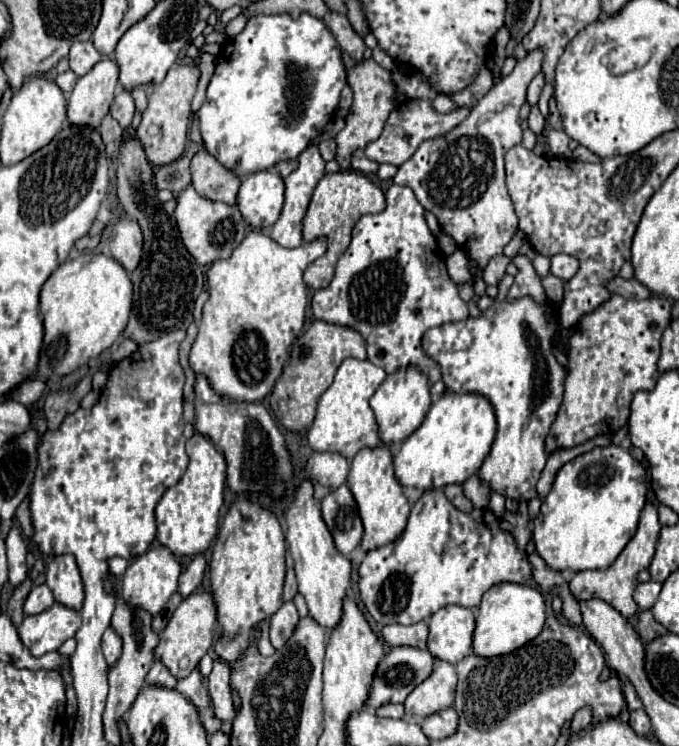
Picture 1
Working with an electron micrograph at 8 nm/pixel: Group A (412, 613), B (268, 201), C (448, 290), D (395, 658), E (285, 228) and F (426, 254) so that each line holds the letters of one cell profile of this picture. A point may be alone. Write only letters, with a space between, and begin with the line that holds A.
A
B
C F
D
E

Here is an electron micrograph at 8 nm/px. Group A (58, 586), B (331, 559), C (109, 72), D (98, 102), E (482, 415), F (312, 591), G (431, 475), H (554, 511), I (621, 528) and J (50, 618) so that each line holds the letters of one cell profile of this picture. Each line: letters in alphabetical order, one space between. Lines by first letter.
A
B F
C D
E G
H I
J

